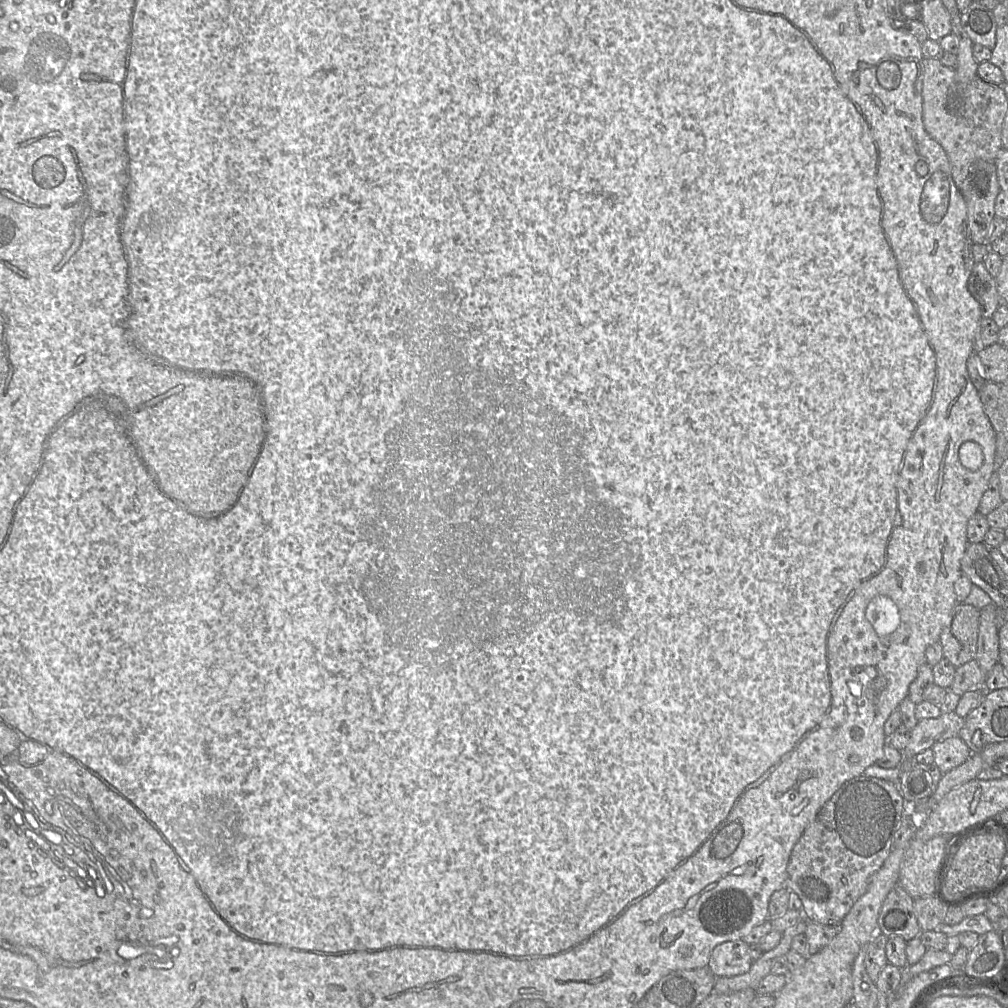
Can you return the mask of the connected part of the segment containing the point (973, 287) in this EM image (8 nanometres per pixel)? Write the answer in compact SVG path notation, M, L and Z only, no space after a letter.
M974 263L968 280L968 289L980 305L982 318L992 318L1001 300L996 280L987 271L984 263Z

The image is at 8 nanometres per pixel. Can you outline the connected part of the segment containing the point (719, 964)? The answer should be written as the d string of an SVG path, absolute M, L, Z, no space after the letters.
M742 939L717 945L709 958L708 968L715 977L734 977L745 974L751 968L749 945Z

